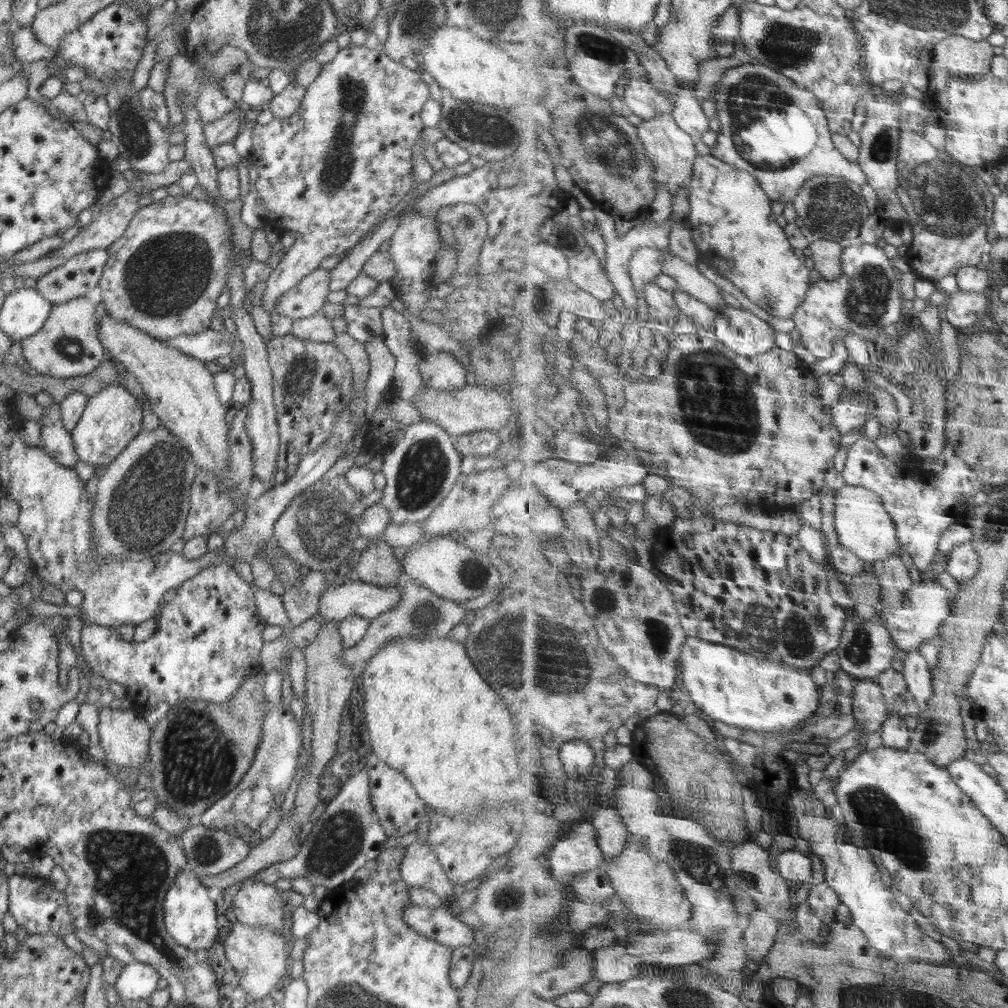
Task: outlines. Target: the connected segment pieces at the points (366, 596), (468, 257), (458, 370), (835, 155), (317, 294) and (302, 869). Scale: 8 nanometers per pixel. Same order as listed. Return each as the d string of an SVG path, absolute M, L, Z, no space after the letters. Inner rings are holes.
M347 580L342 586L325 590L319 601L319 614L337 624L348 616L360 616L372 622L394 609L402 599L399 588L378 588L362 581Z
M467 203L454 204L442 208L436 216L439 223L452 228L458 240L458 264L456 274L472 274L479 262L481 248L487 238L488 221L484 219L480 208Z
M445 351L423 356L419 371L425 386L434 390L451 391L467 384L463 365Z
M764 64L727 70L717 85L721 131L711 155L753 173L771 199L794 202L802 187L819 176L842 176L866 186L869 178L858 160L848 160L832 140L823 103L808 88Z
M318 267L288 292L277 298L275 318L288 316L293 321L319 314L327 304L329 271Z
M365 767L344 778L343 787L326 805L308 840L299 848L299 853L290 860L277 862L260 870L248 879L272 885L278 879L303 878L310 879L312 884L322 885L329 890L354 879L354 872L362 868L368 860L377 858L388 839L372 806L369 784L370 779Z

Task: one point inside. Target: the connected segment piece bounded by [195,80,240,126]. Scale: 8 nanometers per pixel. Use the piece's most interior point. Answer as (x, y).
(212, 104)

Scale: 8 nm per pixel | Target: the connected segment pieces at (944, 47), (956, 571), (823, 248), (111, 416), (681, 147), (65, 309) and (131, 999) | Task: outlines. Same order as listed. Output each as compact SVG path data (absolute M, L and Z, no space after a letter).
M952 35L938 44L936 62L950 68L954 75L974 77L993 74L994 45L987 39L974 40L965 36Z
M971 541L958 544L950 554L951 559L946 569L960 584L980 576L982 557L978 555L976 546Z
M819 239L811 243L815 268L827 279L839 279L845 274L843 260L845 245L833 240Z
M111 384L88 397L82 416L71 430L72 442L80 462L99 467L108 466L126 445L144 430L142 405L124 385Z
M662 114L645 124L640 124L638 136L641 137L642 144L646 146L648 156L654 163L657 188L667 186L674 199L684 187L691 190L695 164L699 157L698 148L696 148L694 137L681 128L673 114Z
M81 296L68 302L53 305L42 328L35 334L21 340L22 354L32 370L50 375L53 379L62 380L92 372L105 361L106 351L99 339L99 306L94 305L87 297Z
M134 960L123 965L115 988L123 1000L137 1006L140 1000L150 998L160 977L155 968Z

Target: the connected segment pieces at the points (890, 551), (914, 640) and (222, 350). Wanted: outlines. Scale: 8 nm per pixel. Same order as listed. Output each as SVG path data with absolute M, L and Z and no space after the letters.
M847 484L837 491L836 506L833 521L836 523L842 547L852 550L869 563L890 559L894 554L900 555L902 544L897 521L893 519L889 509L885 507L885 501L877 492L863 486Z
M925 581L916 585L906 596L907 603L902 608L885 607L879 613L877 622L884 624L896 644L904 653L919 649L927 641L936 641L948 618L954 616L954 594L946 590L940 582Z
M210 327L204 332L186 334L163 340L172 349L178 349L180 353L186 353L190 357L205 364L216 361L220 357L234 355L232 339L228 331L213 331Z

